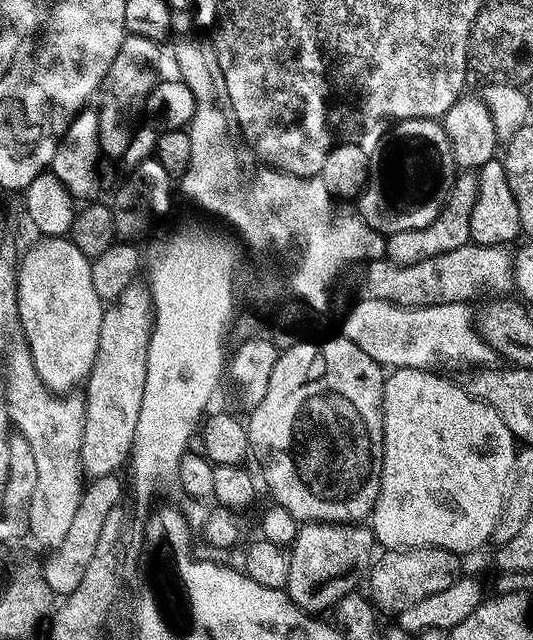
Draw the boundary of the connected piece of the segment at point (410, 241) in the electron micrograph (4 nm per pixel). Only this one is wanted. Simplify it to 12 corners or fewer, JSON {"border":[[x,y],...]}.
{"border":[[463,170],[447,202],[417,230],[386,237],[401,266],[472,243],[479,177]]}

